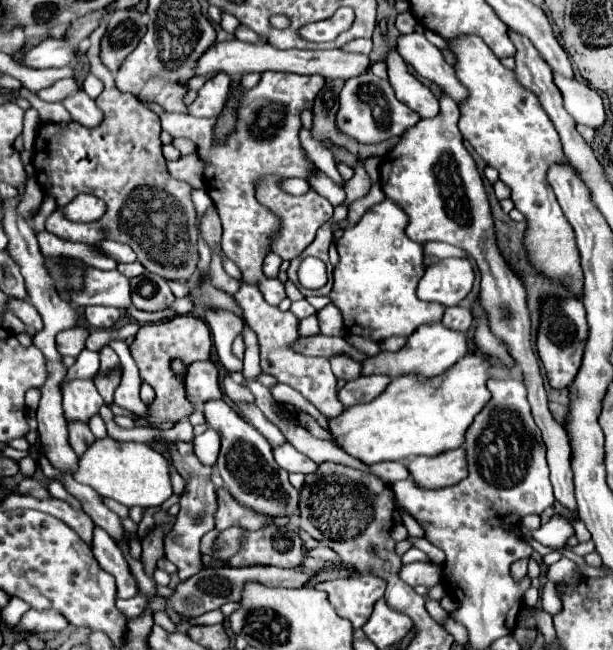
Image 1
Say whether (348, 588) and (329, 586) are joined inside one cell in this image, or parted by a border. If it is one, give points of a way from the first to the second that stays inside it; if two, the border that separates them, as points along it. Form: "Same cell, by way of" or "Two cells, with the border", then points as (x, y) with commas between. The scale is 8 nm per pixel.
Same cell, by way of (338, 583)

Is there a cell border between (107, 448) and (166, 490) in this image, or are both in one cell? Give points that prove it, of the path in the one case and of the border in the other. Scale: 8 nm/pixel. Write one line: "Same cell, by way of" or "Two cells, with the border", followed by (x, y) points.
Same cell, by way of (164, 486)

